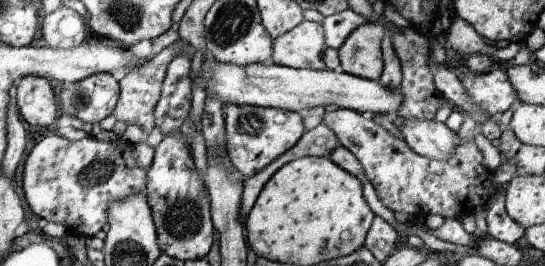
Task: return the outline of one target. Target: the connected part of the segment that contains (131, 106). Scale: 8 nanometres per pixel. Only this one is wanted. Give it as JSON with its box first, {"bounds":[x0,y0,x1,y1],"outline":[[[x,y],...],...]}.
{"bounds":[114,38,188,134],"outline":[[[179,38],[172,45],[162,49],[152,60],[147,60],[144,65],[134,67],[132,71],[119,76],[119,103],[114,111],[114,117],[116,117],[117,121],[124,122],[127,125],[138,125],[148,134],[151,133],[155,127],[154,111],[160,100],[163,81],[167,73],[167,65],[173,61],[177,55],[176,53],[181,51],[184,45],[186,46],[188,43],[184,39]]]}

